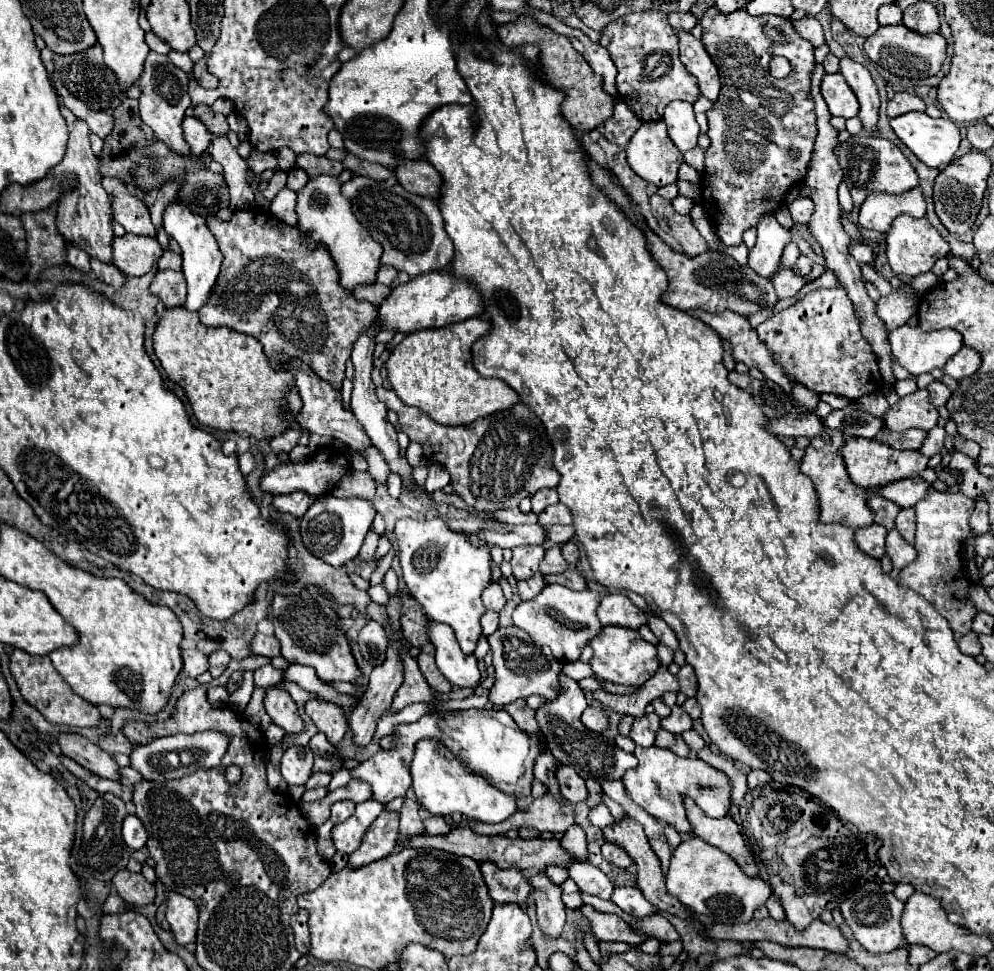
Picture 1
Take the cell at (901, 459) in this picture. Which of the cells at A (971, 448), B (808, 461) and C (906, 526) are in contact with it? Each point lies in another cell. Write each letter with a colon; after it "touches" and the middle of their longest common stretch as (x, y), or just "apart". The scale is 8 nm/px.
A: apart
B: touches (846, 469)
C: apart

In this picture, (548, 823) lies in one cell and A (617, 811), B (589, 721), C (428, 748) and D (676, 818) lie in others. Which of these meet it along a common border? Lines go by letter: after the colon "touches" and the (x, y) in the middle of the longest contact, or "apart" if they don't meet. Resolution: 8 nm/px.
A: apart
B: apart
C: touches (508, 817)
D: apart

